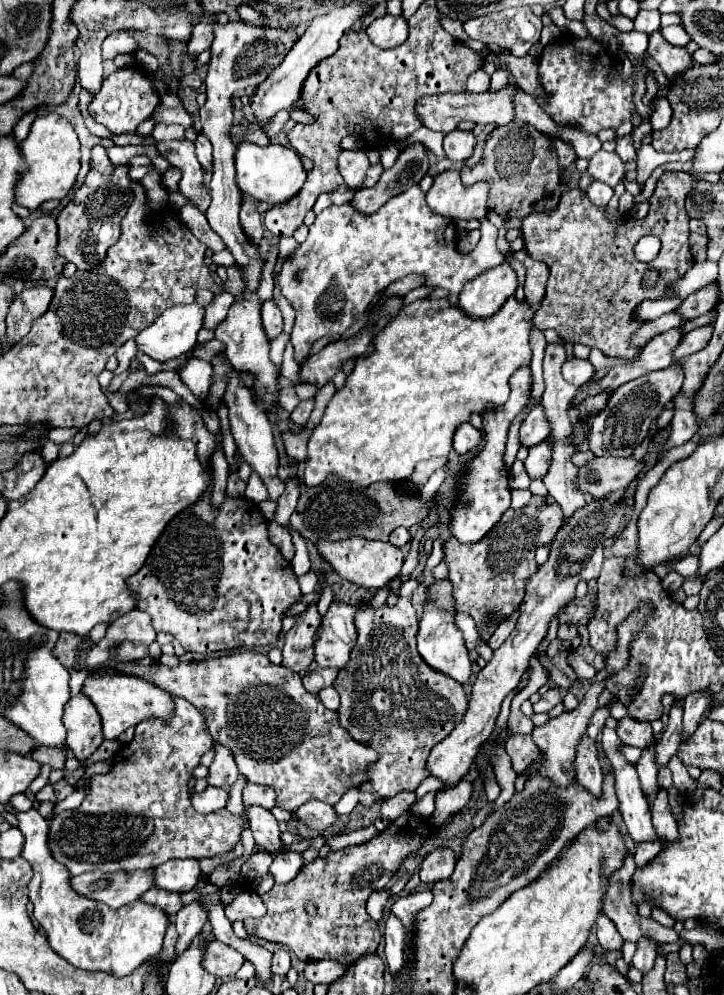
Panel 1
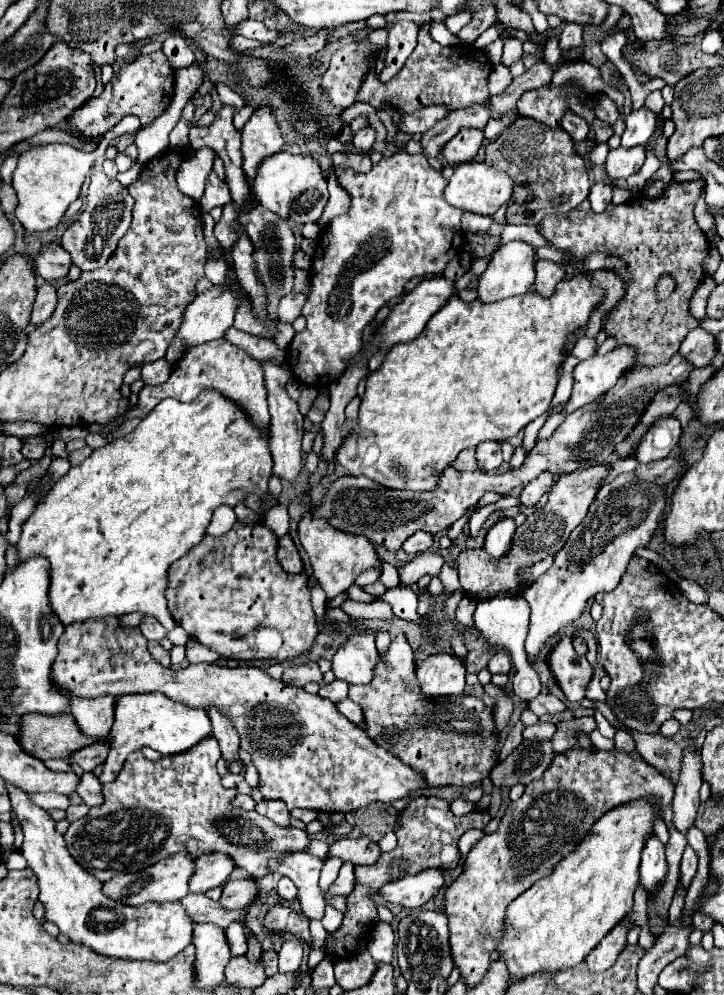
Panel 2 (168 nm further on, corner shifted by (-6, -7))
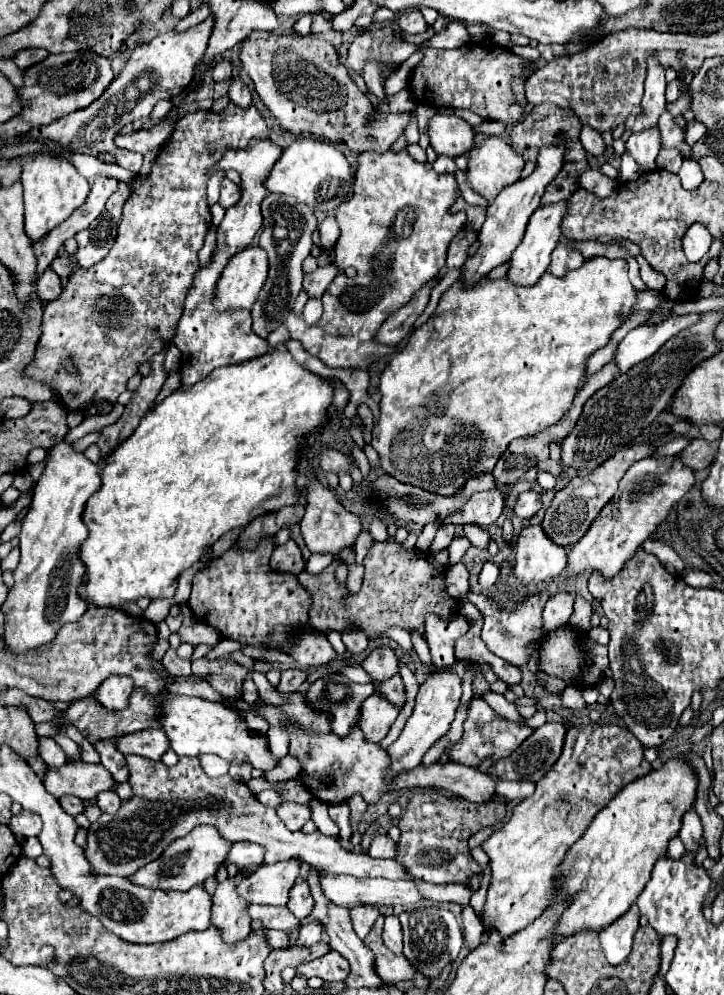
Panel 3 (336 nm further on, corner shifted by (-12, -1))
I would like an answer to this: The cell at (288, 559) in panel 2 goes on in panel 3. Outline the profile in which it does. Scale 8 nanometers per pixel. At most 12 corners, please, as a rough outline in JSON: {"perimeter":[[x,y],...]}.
{"perimeter":[[293,540],[277,546],[271,568],[299,574],[305,560]]}

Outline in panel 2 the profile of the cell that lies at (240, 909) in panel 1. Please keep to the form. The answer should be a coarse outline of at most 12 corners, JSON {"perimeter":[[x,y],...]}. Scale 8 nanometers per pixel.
{"perimeter":[[275,951],[261,953],[268,976],[278,972],[278,954]]}

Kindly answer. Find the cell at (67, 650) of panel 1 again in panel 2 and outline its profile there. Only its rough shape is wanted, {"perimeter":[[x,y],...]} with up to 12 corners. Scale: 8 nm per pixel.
{"perimeter":[[119,618],[65,626],[77,698],[229,716],[261,794],[353,812],[429,788],[333,702],[263,668],[153,660]]}

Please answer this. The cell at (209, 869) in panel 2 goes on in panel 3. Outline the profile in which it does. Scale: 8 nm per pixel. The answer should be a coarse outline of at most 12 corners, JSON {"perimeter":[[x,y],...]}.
{"perimeter":[[235,842],[219,868],[263,864],[263,846]]}

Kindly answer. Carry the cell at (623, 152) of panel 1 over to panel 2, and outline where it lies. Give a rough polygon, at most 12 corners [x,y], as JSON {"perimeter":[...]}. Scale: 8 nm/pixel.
{"perimeter":[[647,108],[625,118],[621,146],[645,144],[655,132],[657,116]]}

